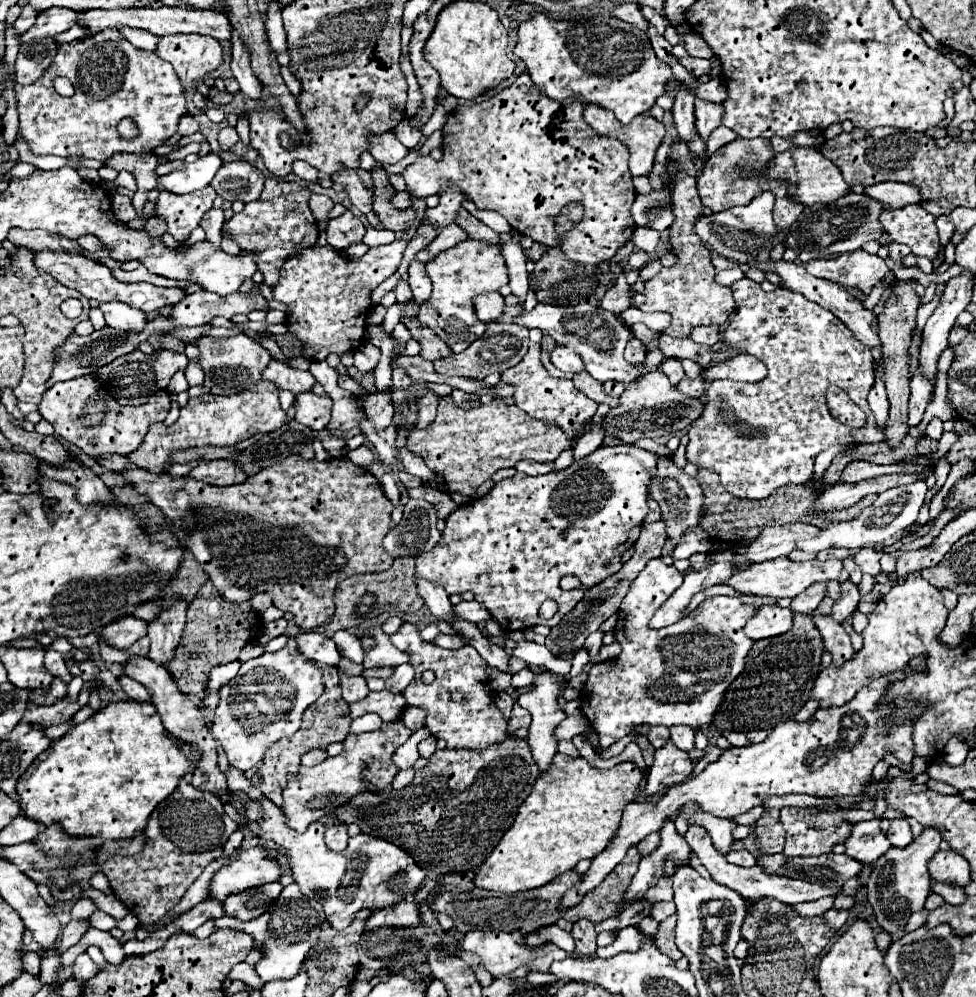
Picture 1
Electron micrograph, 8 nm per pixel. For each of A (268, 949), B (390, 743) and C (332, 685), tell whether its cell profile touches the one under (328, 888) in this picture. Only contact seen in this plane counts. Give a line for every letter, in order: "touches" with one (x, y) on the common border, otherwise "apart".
A: touches (311, 897)
B: touches (292, 826)
C: touches (272, 802)

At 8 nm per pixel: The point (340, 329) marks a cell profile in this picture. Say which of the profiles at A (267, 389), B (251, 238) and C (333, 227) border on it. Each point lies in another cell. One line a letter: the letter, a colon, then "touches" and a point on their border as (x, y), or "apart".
A: apart
B: touches (288, 258)
C: touches (333, 247)

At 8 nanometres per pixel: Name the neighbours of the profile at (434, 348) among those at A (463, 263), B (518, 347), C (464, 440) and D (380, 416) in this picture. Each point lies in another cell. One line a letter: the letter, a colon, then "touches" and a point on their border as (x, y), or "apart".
A: touches (434, 333)
B: touches (442, 357)
C: apart
D: apart

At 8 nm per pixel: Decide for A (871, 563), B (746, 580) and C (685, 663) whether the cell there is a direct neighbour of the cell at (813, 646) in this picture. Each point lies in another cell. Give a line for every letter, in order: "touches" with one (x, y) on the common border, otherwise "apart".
A: apart
B: apart
C: touches (731, 683)

